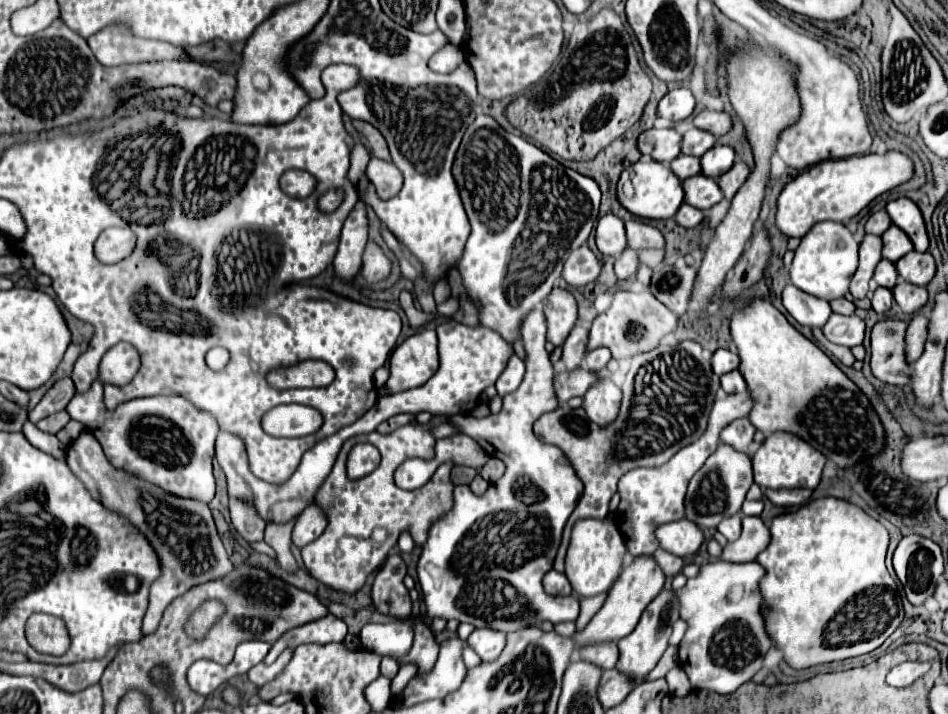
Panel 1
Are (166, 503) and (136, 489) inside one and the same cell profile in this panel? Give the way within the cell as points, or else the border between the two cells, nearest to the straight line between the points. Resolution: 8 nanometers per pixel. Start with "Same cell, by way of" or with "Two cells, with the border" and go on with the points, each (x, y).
Same cell, by way of (151, 490)

